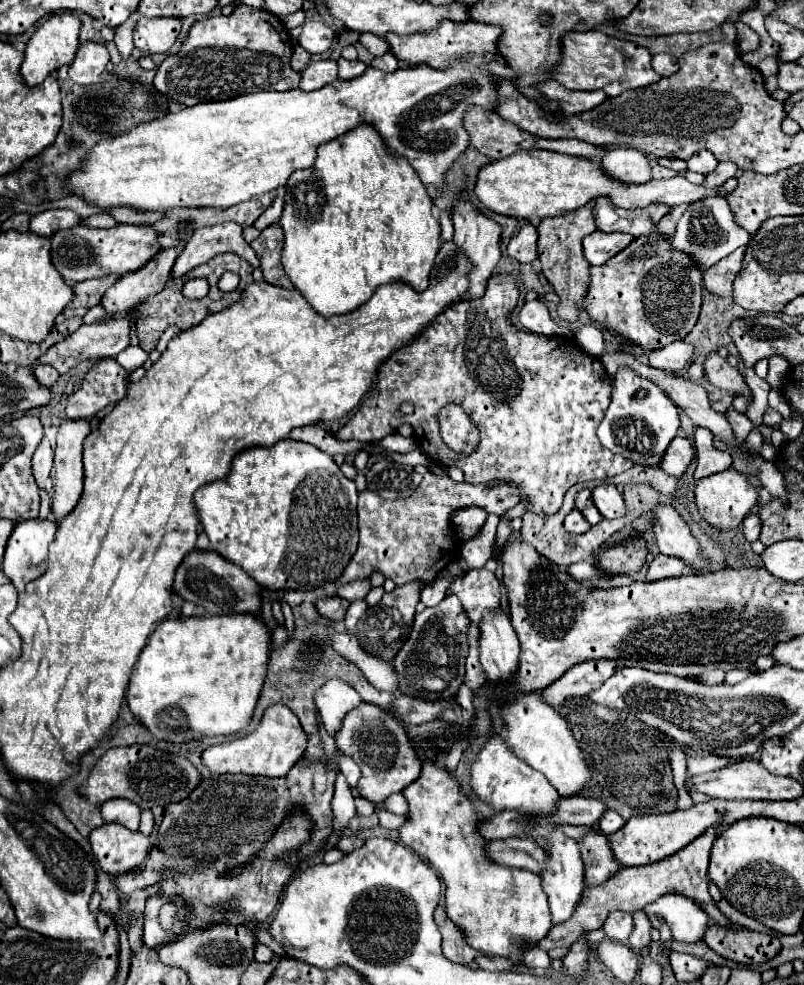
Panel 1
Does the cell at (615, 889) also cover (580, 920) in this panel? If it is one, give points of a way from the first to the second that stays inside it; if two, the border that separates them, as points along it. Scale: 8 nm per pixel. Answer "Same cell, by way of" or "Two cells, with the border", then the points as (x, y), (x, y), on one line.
Same cell, by way of (604, 906)

